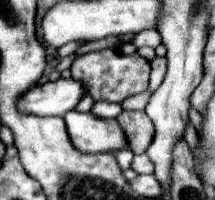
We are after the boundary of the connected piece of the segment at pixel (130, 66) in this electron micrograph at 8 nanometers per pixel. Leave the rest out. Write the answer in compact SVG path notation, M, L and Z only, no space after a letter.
M100 49L100 51L92 51L92 53L76 57L70 71L72 71L72 79L84 83L86 91L92 95L94 101L122 103L126 97L140 93L148 87L150 63L144 57L140 57L138 53L124 55L116 49Z

